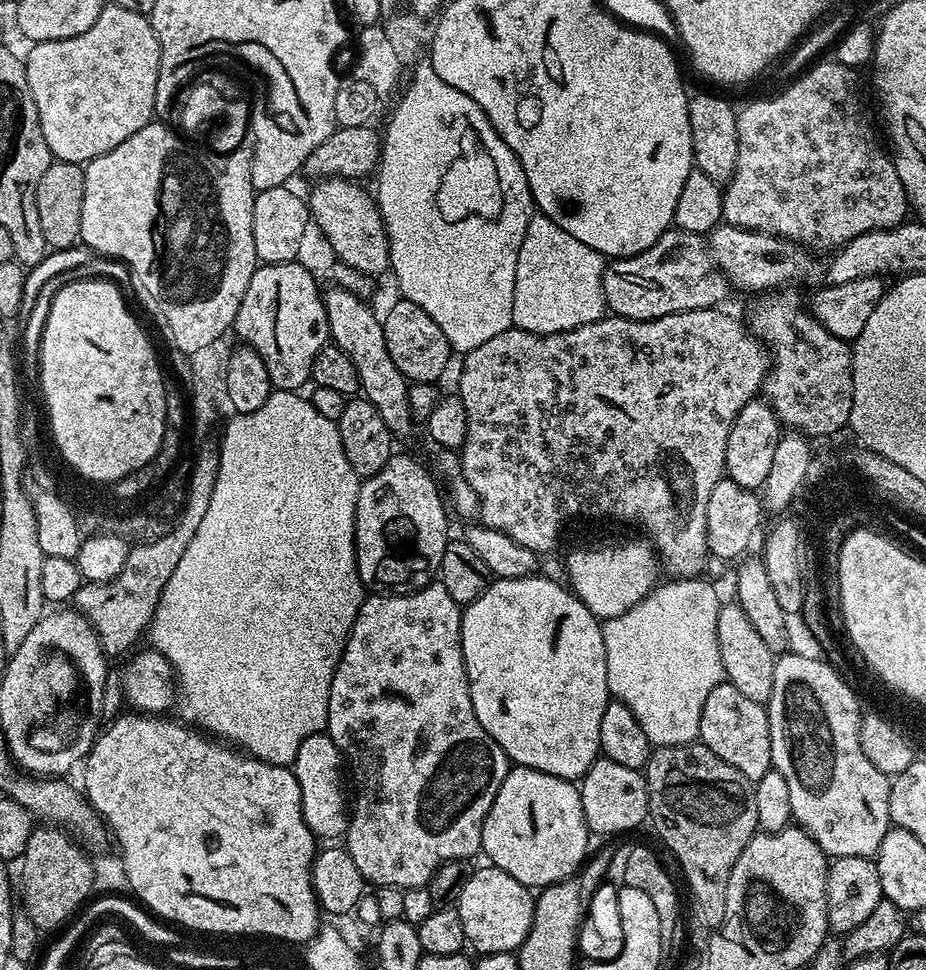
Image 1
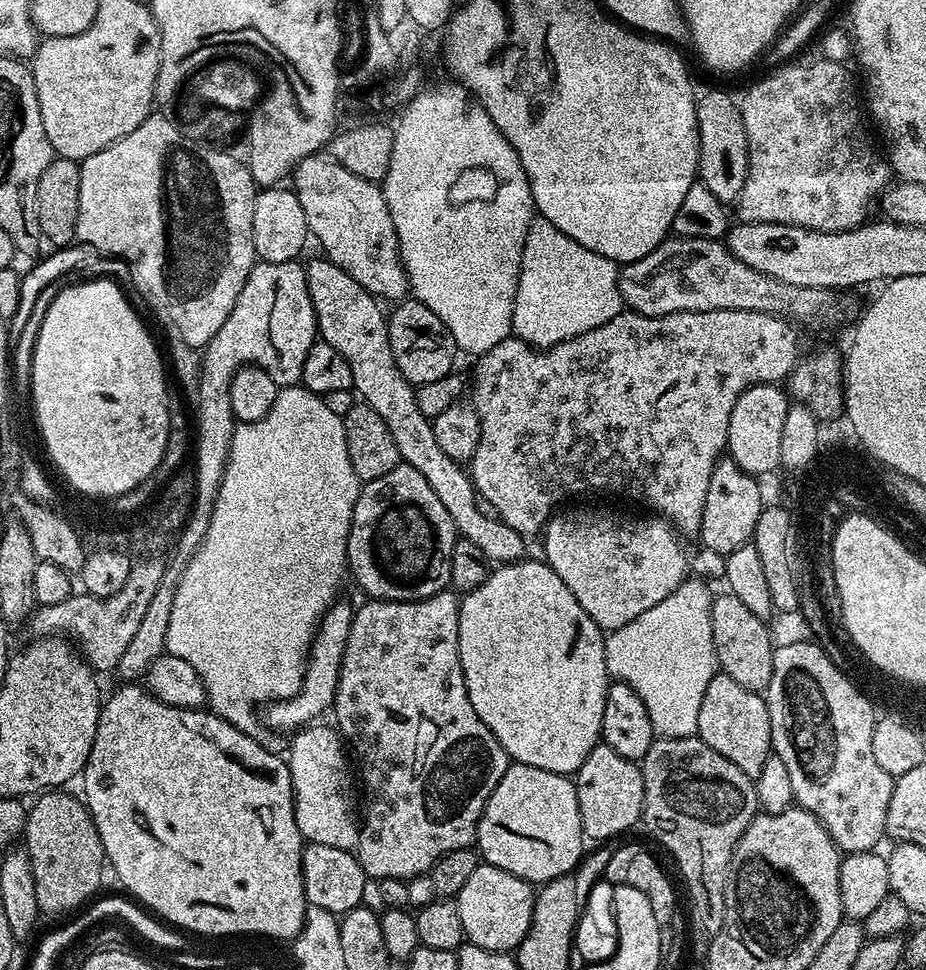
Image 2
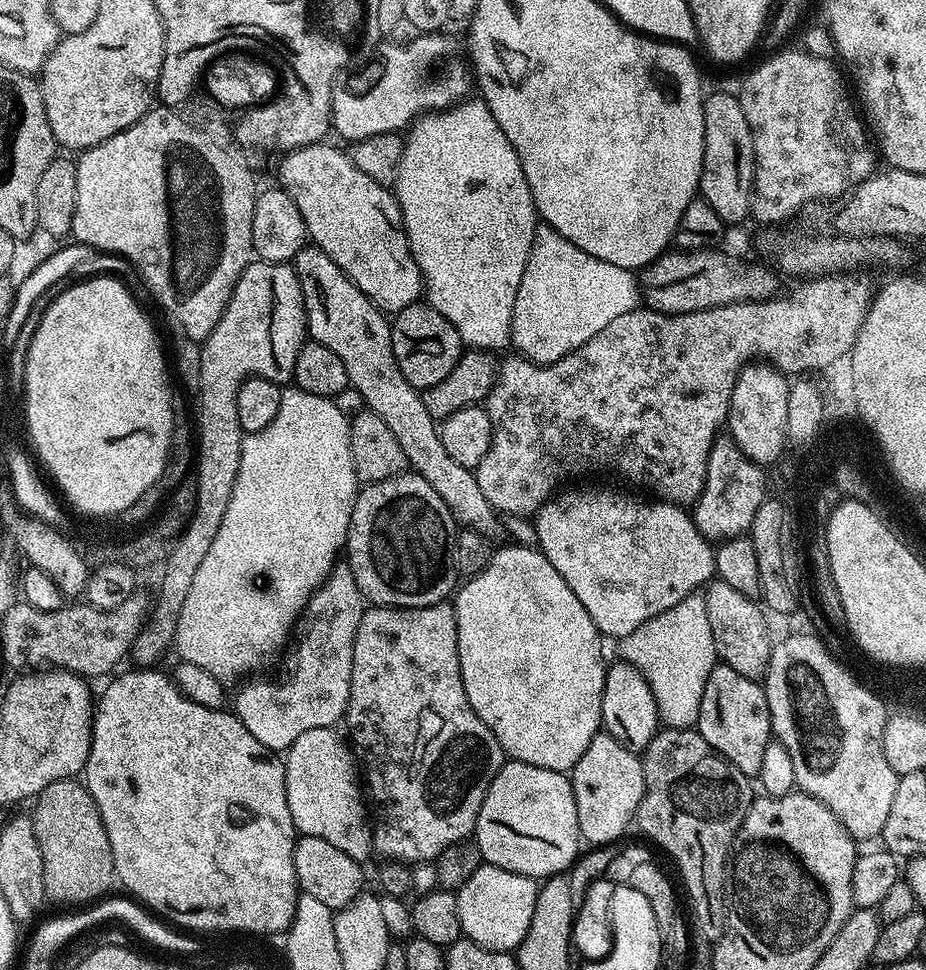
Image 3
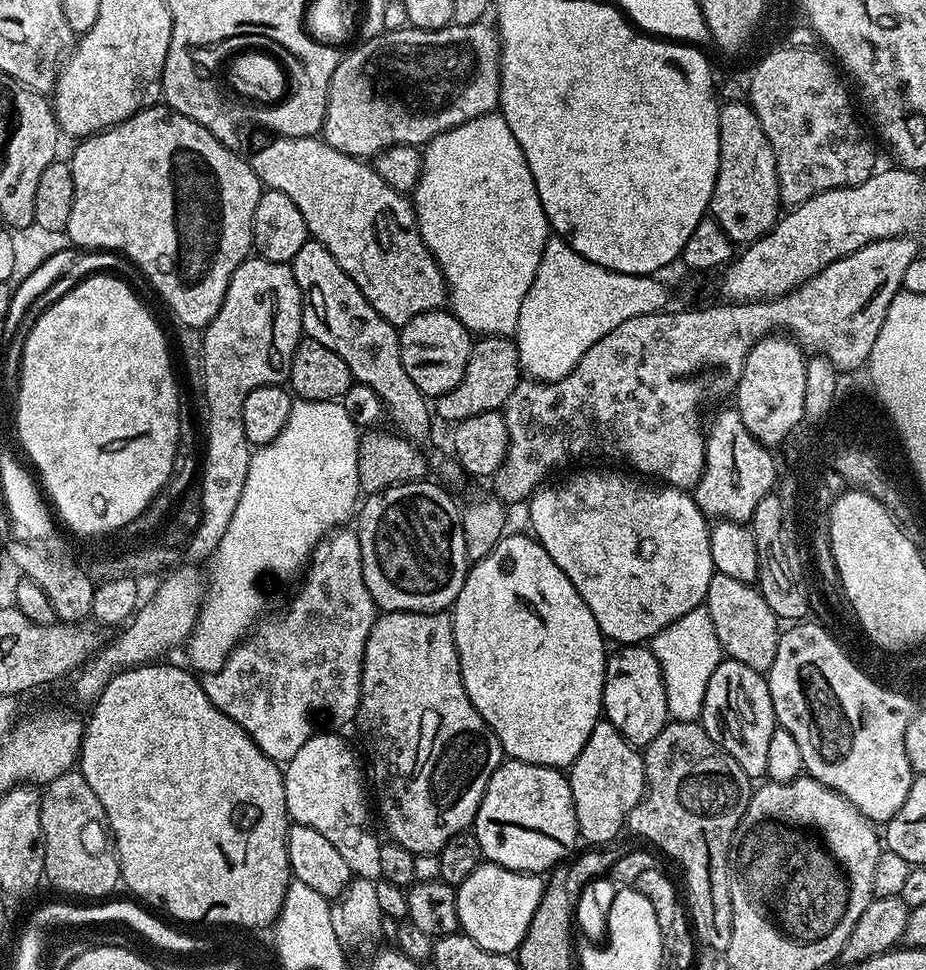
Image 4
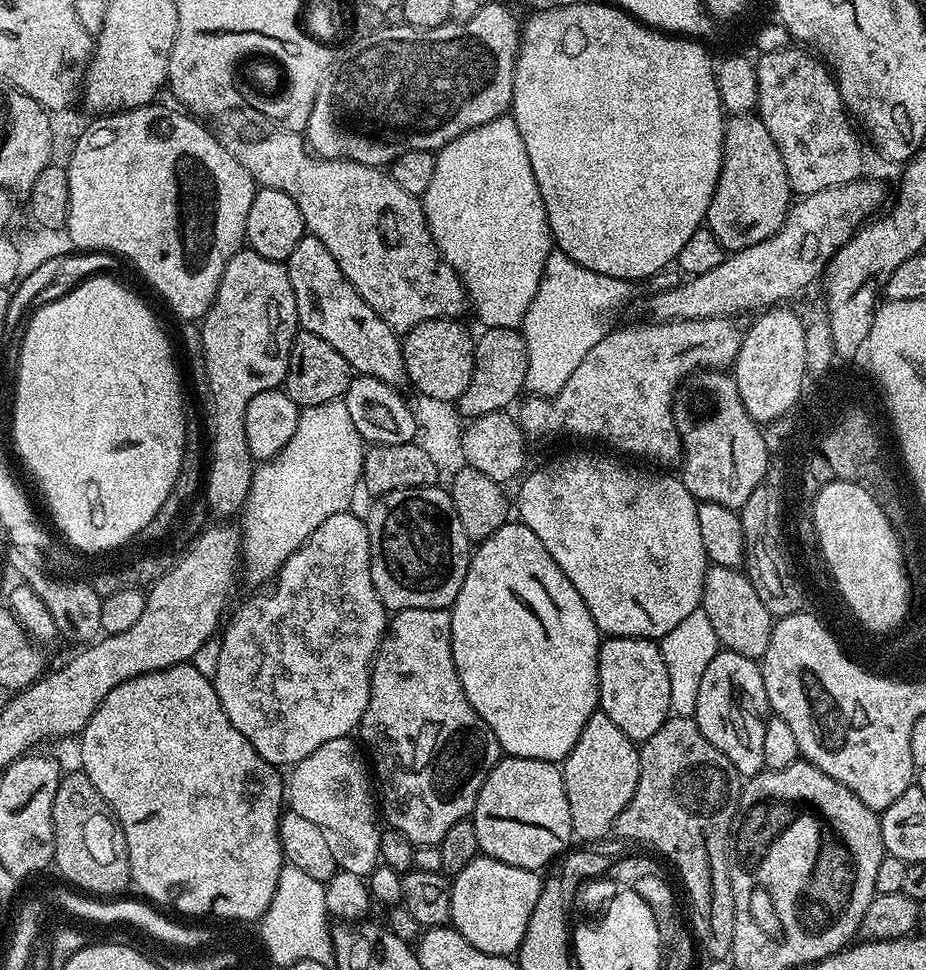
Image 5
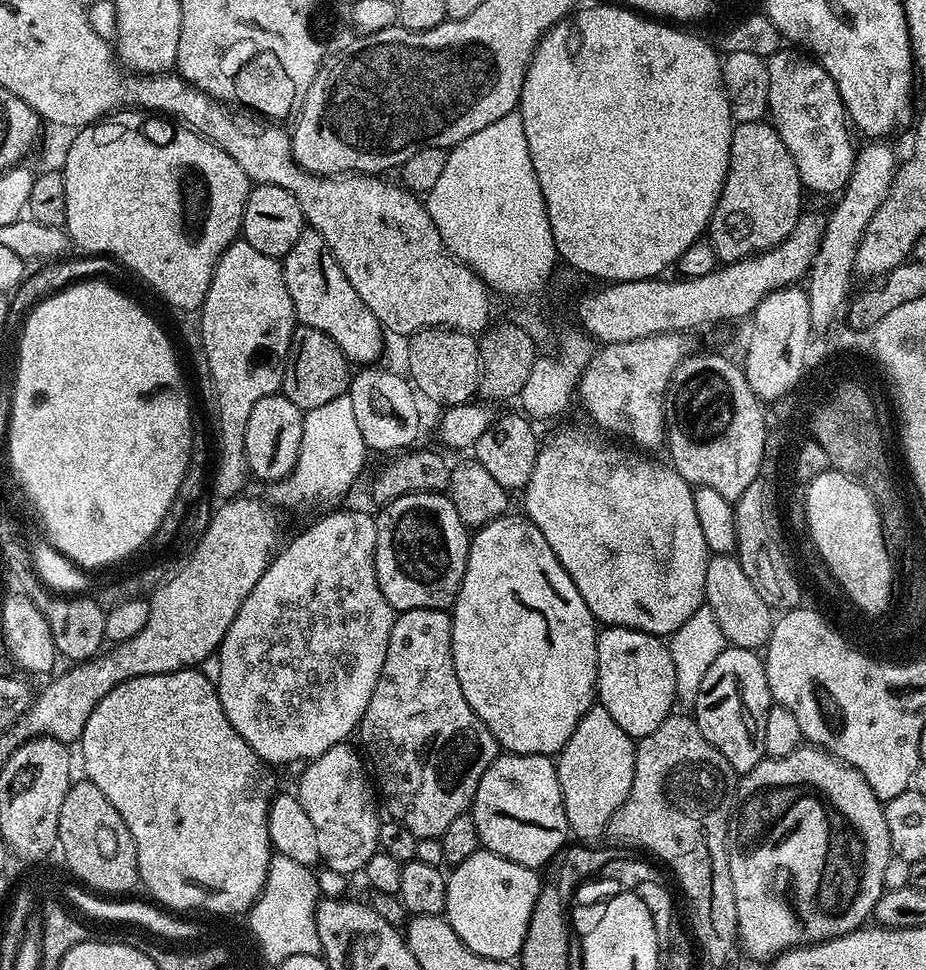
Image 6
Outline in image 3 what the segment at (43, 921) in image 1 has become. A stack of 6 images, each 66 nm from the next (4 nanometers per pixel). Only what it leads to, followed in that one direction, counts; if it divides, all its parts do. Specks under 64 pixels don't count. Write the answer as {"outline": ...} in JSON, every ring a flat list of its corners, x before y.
{"outline":[[75,779,52,782,35,797,32,806,30,815,42,854,45,897,51,903,76,903,76,906,103,897,116,880,113,855,97,804,88,788]]}

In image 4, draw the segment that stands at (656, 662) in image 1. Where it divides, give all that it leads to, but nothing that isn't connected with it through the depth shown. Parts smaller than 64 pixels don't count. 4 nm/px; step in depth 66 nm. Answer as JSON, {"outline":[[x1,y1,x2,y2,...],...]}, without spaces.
{"outline":[[695,608,670,622,652,637,650,649,656,661,660,663,669,717,672,720,699,721,706,694,706,682,722,659,718,634,714,634,714,626,710,622,707,608]]}

